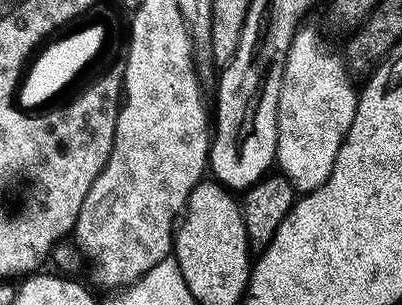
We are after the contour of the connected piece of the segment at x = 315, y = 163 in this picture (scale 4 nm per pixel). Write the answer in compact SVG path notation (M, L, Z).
M299 27L292 38L290 49L286 51L286 63L280 77L280 87L276 97L276 131L278 133L277 167L281 175L292 181L299 193L314 192L332 174L336 154L352 126L356 114L358 92L356 84L350 81L351 73L345 59L341 60L330 49L330 44L314 28Z

